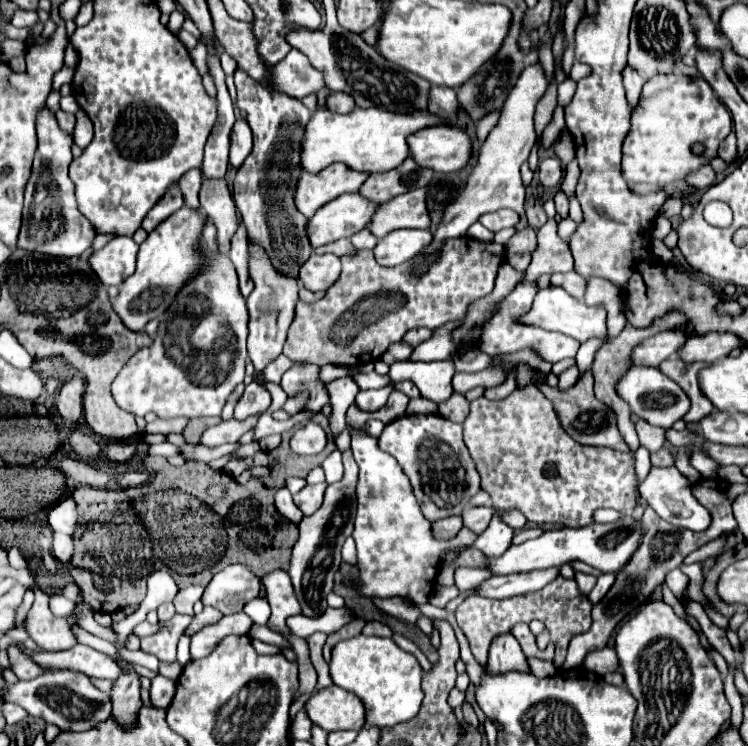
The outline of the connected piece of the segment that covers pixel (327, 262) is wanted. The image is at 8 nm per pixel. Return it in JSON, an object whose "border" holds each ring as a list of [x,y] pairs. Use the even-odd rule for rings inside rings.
{"border":[[[312,254],[310,260],[300,266],[300,282],[312,290],[328,290],[340,276],[340,258],[334,254]]]}

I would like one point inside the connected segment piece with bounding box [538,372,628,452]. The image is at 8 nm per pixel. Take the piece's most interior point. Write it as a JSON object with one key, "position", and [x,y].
{"position":[588,421]}

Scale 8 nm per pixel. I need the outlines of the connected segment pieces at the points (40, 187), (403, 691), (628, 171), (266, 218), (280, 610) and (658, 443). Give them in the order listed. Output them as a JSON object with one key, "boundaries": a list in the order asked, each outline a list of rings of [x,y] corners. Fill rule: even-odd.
{"boundaries":[[[[46,106],[38,112],[36,134],[38,150],[34,156],[32,174],[24,188],[24,216],[18,248],[52,256],[80,256],[92,248],[96,228],[92,228],[92,224],[88,224],[88,220],[80,214],[74,196],[74,182],[68,176],[68,166],[72,162],[72,136],[58,126],[56,114]]],[[[356,636],[342,640],[332,650],[330,676],[336,686],[354,692],[366,706],[366,724],[390,728],[400,722],[408,722],[416,716],[422,702],[422,666],[416,656],[396,646],[392,638]]],[[[675,73],[668,76],[652,76],[652,80],[648,80],[642,88],[640,104],[632,110],[630,132],[622,146],[622,176],[628,182],[646,184],[668,184],[674,180],[684,180],[690,172],[704,164],[710,164],[710,160],[718,156],[718,146],[730,132],[732,116],[704,78],[680,76]],[[696,142],[702,142],[706,146],[706,152],[702,156],[696,156],[690,150]]],[[[240,68],[234,72],[234,80],[238,88],[236,106],[248,114],[246,120],[254,132],[254,150],[236,172],[234,202],[248,228],[250,240],[268,252],[268,260],[272,260],[272,266],[280,274],[298,278],[298,270],[294,272],[294,268],[312,254],[306,234],[308,218],[296,212],[294,204],[296,178],[304,172],[300,168],[300,140],[304,138],[304,124],[308,124],[312,112],[298,98],[272,92]]],[[[274,570],[268,576],[264,576],[264,588],[266,588],[266,598],[270,602],[270,608],[272,608],[268,628],[278,634],[288,636],[290,628],[286,626],[286,620],[290,616],[302,614],[290,576],[284,570]]],[[[638,420],[636,422],[636,432],[640,436],[640,444],[644,448],[648,448],[650,452],[656,452],[666,444],[666,440],[664,440],[664,432],[666,430],[664,428],[656,428],[656,426],[648,424],[646,420]]]]}

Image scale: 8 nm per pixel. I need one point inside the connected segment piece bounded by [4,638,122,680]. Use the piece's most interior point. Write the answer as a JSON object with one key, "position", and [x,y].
{"position":[94,664]}

